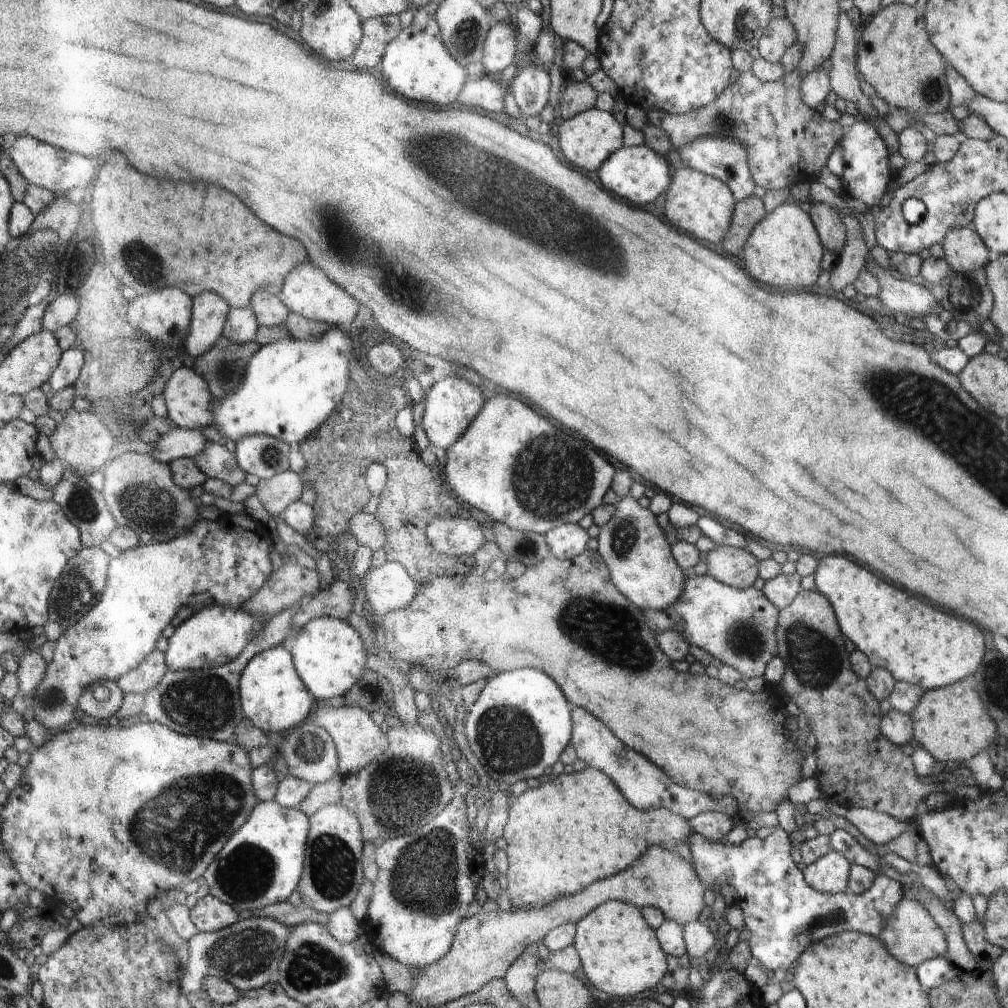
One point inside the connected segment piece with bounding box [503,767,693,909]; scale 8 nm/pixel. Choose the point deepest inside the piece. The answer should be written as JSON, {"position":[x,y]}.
{"position":[562,836]}

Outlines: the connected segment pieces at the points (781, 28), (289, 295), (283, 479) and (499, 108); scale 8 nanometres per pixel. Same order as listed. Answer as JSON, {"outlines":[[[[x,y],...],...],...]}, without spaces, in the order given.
{"outlines":[[[[775,17],[769,23],[761,44],[758,46],[760,57],[770,63],[780,63],[785,51],[797,41],[796,28],[785,18]]],[[[300,264],[285,278],[284,288],[281,290],[279,298],[292,313],[314,321],[324,321],[331,325],[348,324],[350,320],[354,320],[354,316],[358,312],[358,304],[337,284],[334,284],[324,274],[324,271],[320,271],[310,264]]],[[[283,471],[268,479],[260,479],[256,496],[271,516],[280,516],[304,490],[302,478],[294,472]]],[[[471,75],[461,91],[460,102],[466,105],[466,108],[478,109],[478,106],[486,112],[500,113],[505,109],[505,95],[509,90],[507,82],[492,82],[486,76]]]]}

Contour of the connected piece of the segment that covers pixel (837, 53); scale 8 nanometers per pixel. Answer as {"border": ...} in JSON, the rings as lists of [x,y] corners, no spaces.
{"border":[[[841,12],[840,15],[840,25],[837,29],[836,45],[833,47],[833,53],[830,56],[830,68],[829,74],[829,84],[831,87],[832,95],[836,96],[835,100],[839,105],[847,102],[853,102],[858,111],[862,113],[864,118],[871,121],[881,134],[881,138],[885,140],[888,144],[888,150],[893,155],[899,152],[899,139],[892,128],[885,122],[884,117],[880,117],[877,110],[871,104],[871,100],[865,96],[859,86],[861,77],[857,72],[856,62],[857,58],[857,48],[858,48],[858,37],[859,37],[859,27],[857,23],[850,21],[846,12]]]}

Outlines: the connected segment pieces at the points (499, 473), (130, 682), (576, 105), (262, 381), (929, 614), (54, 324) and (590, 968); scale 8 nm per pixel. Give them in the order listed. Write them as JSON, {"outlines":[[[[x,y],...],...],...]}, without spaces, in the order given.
{"outlines":[[[[498,396],[482,410],[482,418],[448,451],[446,472],[448,489],[467,507],[475,507],[488,514],[493,521],[510,529],[532,531],[544,536],[546,532],[563,523],[577,524],[592,510],[600,507],[604,494],[614,478],[614,466],[594,452],[582,438],[566,434],[546,418],[536,414],[528,404],[516,396]]],[[[156,650],[138,669],[119,679],[125,693],[147,694],[157,688],[170,671],[167,652]]],[[[572,81],[566,88],[561,106],[564,121],[575,118],[578,114],[594,109],[597,93],[584,81]]],[[[340,329],[312,341],[278,340],[252,354],[240,388],[227,398],[216,399],[212,407],[215,424],[232,446],[250,436],[269,437],[288,445],[300,443],[332,414],[346,392],[352,346]]],[[[826,556],[820,560],[814,574],[817,591],[833,606],[837,622],[841,624],[842,634],[850,639],[857,650],[862,650],[874,668],[888,670],[896,681],[920,686],[923,690],[938,689],[962,680],[966,674],[974,674],[982,662],[984,636],[982,632],[952,614],[940,612],[934,606],[924,604],[916,596],[908,596],[904,590],[886,584],[864,568],[858,568],[844,556]]],[[[64,293],[50,306],[45,317],[45,330],[58,333],[62,328],[75,325],[81,315],[83,299],[76,294]]],[[[610,901],[599,905],[575,925],[573,946],[581,961],[580,973],[596,990],[611,997],[622,998],[648,991],[666,975],[664,951],[640,912],[632,904]]]]}

